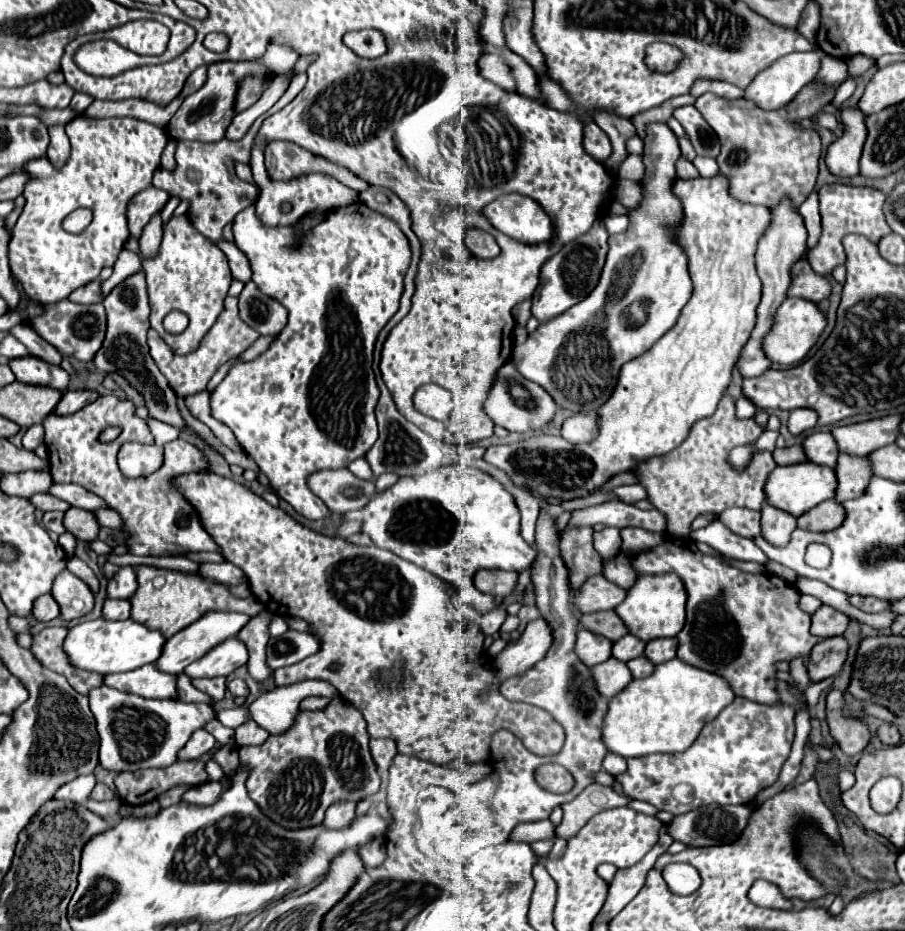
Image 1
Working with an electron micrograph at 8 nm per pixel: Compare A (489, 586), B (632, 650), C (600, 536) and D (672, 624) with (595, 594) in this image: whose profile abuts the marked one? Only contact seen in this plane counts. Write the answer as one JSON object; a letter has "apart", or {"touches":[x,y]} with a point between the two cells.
{"A":"apart","B":"apart","C":"apart","D":{"touches":[623,600]}}

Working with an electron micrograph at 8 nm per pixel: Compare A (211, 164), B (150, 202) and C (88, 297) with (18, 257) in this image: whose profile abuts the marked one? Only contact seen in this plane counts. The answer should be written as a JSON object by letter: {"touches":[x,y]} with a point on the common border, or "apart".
{"A":{"touches":[153,174]},"B":{"touches":[128,203]},"C":{"touches":[81,286]}}

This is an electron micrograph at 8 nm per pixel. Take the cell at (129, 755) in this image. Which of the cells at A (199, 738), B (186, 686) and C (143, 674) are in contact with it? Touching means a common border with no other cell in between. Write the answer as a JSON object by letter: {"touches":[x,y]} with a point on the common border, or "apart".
{"A":{"touches":[187,742]},"B":{"touches":[192,702]},"C":{"touches":[138,694]}}

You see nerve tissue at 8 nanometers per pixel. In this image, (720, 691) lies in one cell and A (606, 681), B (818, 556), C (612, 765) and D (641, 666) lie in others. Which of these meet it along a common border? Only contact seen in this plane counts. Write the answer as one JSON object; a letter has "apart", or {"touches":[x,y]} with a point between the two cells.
{"A":{"touches":[621,690]},"B":"apart","C":{"touches":[618,753]},"D":{"touches":[647,676]}}

